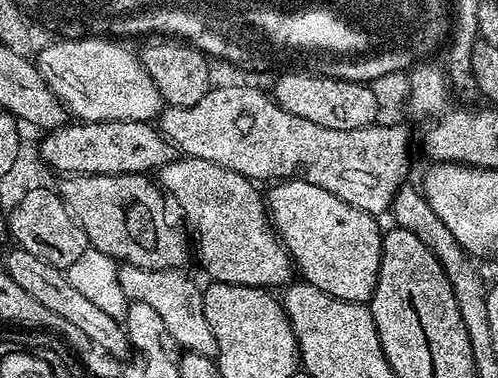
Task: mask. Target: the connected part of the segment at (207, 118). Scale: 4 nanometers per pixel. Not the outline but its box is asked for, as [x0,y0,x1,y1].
[159,84,409,217]

